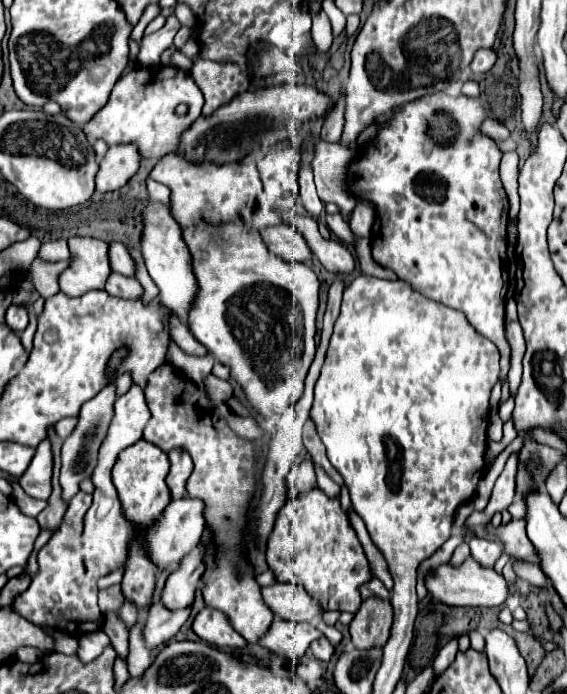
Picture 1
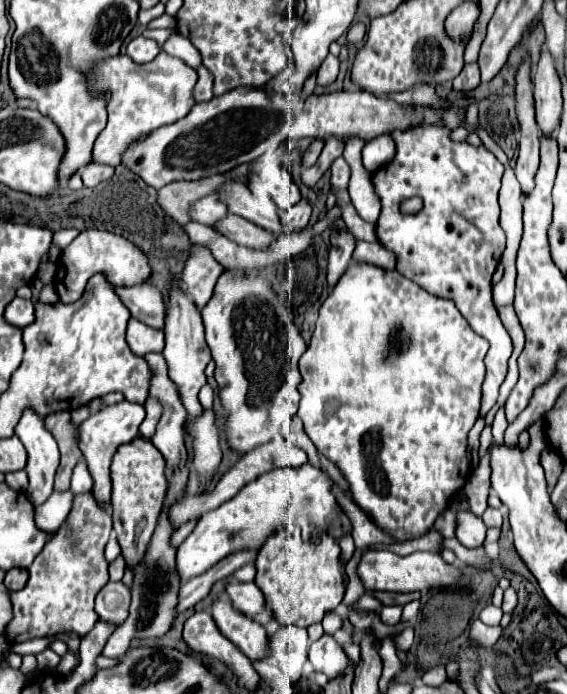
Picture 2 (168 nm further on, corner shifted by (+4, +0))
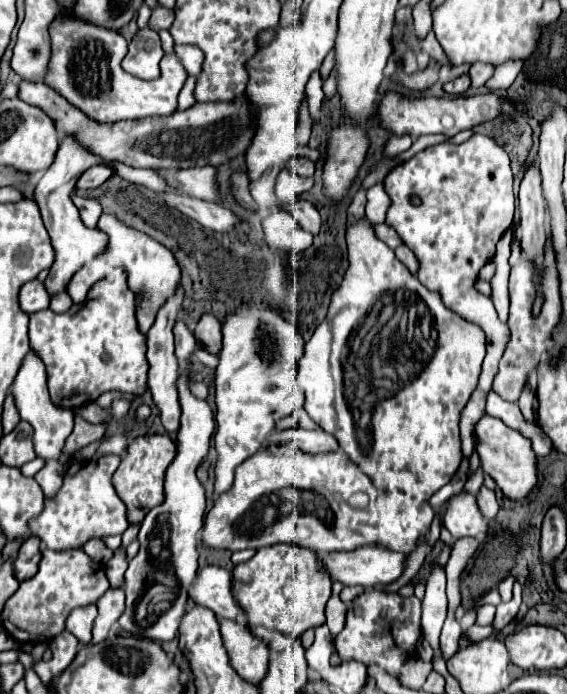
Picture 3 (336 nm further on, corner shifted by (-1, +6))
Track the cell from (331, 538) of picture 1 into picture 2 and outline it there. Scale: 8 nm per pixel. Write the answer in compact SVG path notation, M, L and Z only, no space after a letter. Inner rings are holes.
M281 529L281 531L275 531L263 543L263 547L257 555L255 583L265 593L267 607L273 611L273 615L277 617L277 621L281 625L309 627L313 623L319 623L325 617L325 613L335 611L339 607L339 603L343 601L347 579L345 579L345 563L341 561L341 547L337 541L331 539L331 535L327 531L321 531L319 535L321 535L319 541L303 541L299 533L289 533L287 529Z

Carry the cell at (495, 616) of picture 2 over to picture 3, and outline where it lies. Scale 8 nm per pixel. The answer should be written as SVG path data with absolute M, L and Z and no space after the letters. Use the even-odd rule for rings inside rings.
M484 605L484 607L480 607L478 609L478 613L476 613L476 623L478 625L490 625L492 623L492 619L494 619L494 605Z

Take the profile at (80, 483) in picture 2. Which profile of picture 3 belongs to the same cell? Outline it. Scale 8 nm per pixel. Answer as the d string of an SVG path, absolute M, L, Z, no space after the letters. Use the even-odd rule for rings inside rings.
M112 435L110 439L102 441L102 445L100 445L98 453L96 453L96 459L98 459L100 455L108 455L108 453L124 455L124 451L126 451L126 441L128 441L126 435Z

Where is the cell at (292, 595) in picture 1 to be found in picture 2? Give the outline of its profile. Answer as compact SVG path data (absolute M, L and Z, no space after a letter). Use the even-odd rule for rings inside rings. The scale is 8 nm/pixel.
M229 583L225 593L237 611L249 615L257 623L267 625L267 623L275 621L273 613L265 605L263 591L255 583Z

